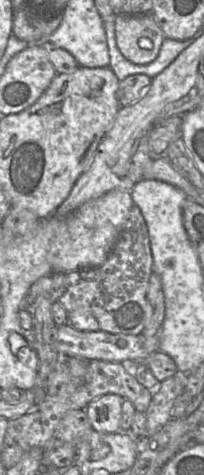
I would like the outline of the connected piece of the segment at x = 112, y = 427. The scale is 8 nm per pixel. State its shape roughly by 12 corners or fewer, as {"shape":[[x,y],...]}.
{"shape":[[105,394],[86,407],[91,428],[116,433],[123,398]]}

